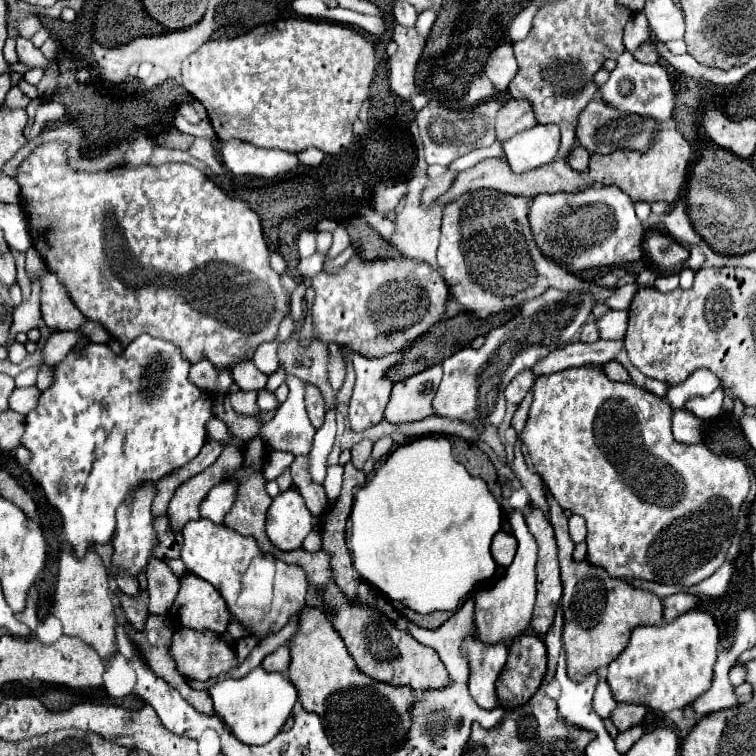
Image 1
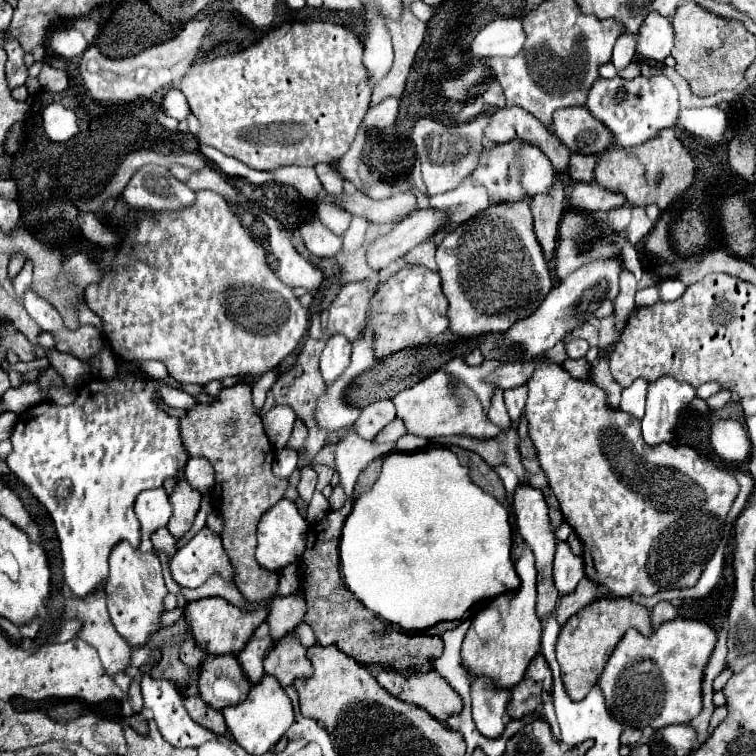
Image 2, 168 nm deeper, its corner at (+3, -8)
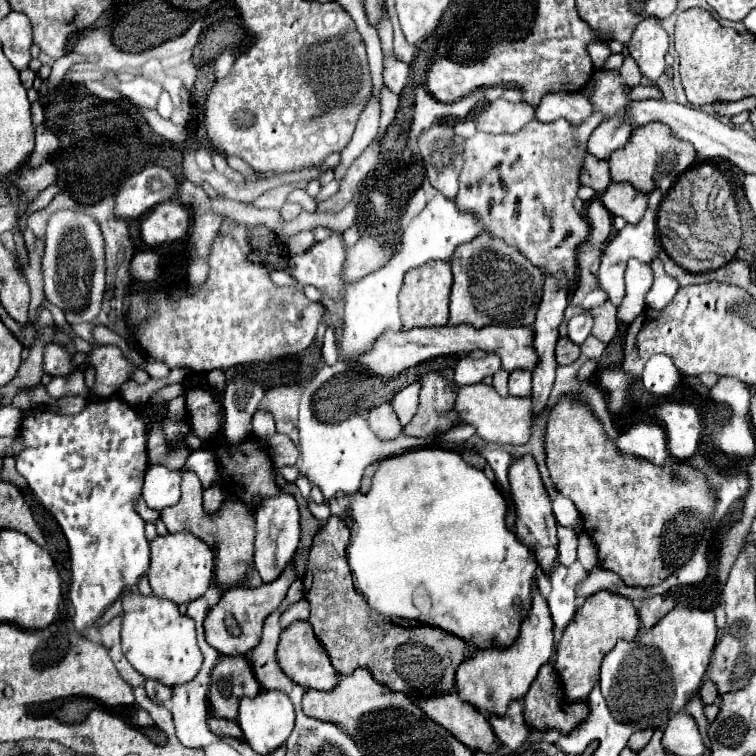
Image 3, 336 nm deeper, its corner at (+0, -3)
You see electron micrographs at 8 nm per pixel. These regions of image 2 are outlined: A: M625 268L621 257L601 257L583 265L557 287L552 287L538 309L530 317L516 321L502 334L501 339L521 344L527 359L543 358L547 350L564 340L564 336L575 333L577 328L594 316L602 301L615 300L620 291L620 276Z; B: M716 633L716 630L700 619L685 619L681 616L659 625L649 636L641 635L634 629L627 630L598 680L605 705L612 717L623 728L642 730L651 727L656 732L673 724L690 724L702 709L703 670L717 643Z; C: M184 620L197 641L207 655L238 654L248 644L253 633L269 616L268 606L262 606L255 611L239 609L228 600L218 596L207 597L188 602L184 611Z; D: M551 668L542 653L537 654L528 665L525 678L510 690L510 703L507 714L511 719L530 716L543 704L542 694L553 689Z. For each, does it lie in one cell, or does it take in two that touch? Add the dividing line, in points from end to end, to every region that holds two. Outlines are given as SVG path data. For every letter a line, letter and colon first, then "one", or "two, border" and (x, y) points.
A: one
B: one
C: one
D: one

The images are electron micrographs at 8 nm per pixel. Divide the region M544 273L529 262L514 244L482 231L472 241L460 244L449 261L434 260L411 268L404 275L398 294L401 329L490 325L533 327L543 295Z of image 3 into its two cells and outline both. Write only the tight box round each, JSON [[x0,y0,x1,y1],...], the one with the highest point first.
[[447,231,544,328],[398,260,453,329]]

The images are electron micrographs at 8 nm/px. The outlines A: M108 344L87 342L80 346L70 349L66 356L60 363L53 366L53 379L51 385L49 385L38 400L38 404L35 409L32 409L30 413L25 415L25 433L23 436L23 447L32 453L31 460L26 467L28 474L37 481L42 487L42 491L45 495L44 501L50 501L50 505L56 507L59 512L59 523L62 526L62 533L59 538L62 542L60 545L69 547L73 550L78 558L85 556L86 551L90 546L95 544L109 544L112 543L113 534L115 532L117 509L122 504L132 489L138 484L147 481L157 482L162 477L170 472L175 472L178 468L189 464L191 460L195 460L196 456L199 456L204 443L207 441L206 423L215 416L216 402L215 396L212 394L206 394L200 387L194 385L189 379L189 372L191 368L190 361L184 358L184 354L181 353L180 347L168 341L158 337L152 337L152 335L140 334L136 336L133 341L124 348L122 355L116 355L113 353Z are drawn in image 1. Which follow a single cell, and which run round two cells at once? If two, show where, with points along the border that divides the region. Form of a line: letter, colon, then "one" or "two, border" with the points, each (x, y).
A: one

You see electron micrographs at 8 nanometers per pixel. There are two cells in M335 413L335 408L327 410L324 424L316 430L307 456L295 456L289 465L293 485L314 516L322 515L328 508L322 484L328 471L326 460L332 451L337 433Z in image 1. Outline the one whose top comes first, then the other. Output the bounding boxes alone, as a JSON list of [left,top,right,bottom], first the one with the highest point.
[[307,408,337,485],[289,456,328,516]]

